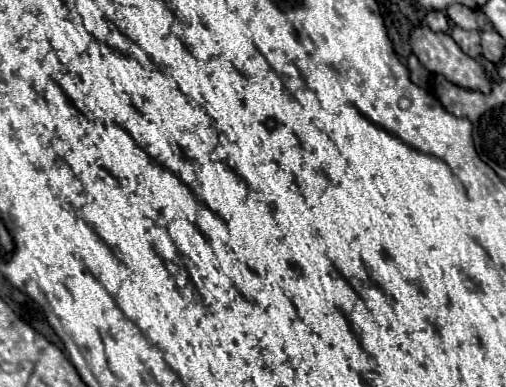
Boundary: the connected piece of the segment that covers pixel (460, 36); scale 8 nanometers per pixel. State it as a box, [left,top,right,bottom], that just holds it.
[451,27,481,57]

